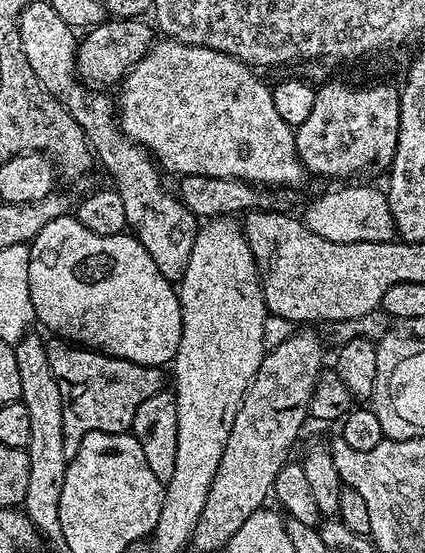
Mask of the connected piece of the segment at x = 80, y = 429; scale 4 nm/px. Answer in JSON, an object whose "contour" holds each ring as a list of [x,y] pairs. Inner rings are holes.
{"contour":[[[72,342],[50,343],[47,358],[59,382],[59,394],[63,394],[63,450],[65,455],[74,456],[79,450],[79,442],[92,432],[129,432],[133,426],[135,410],[147,398],[162,391],[167,384],[160,367],[136,364],[121,360],[117,356],[106,356],[91,348],[78,346]]]}

